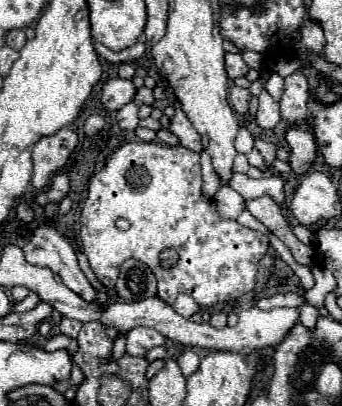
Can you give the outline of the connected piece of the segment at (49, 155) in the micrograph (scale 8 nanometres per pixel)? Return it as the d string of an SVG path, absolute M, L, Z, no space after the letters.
M61 128L51 136L43 136L33 146L33 178L35 188L45 188L51 174L65 166L77 144L77 134L69 128Z

